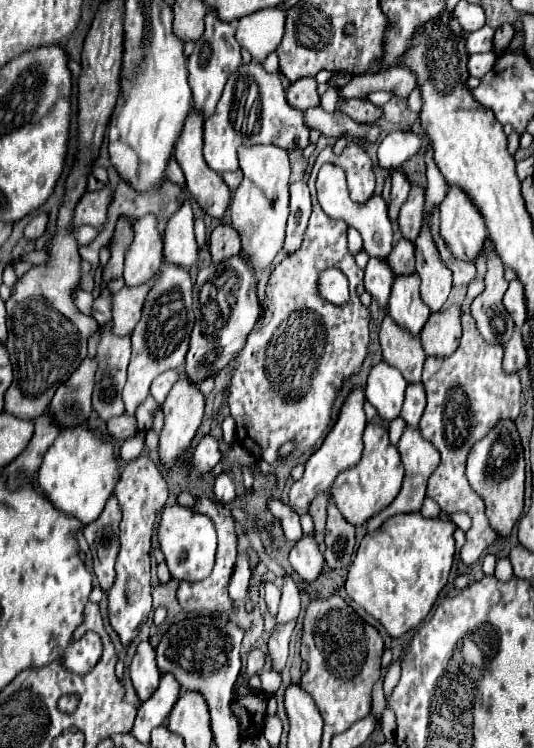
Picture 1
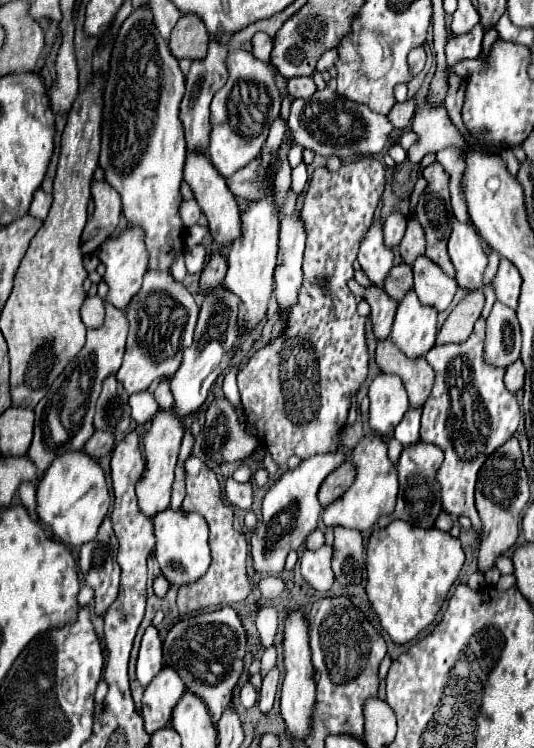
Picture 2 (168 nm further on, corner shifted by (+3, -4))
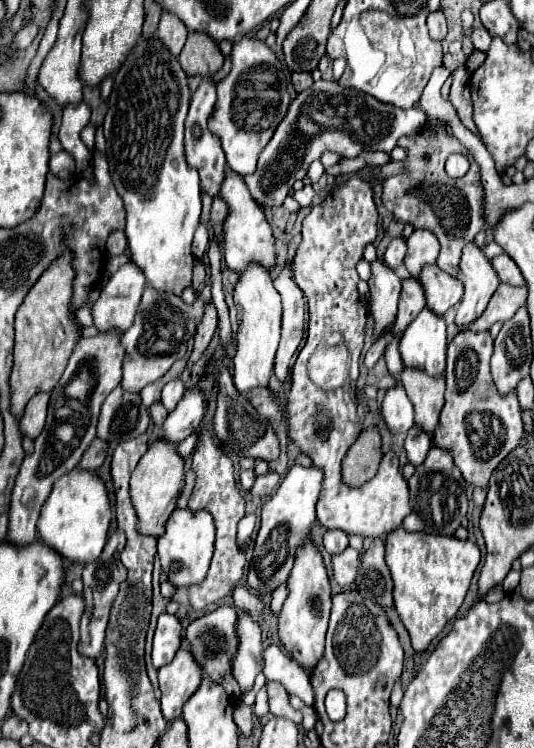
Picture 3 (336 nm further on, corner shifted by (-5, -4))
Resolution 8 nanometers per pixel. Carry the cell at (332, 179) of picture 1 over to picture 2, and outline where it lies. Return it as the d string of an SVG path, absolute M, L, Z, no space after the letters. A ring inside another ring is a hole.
M376 219L376 221L372 223L372 227L368 229L368 235L364 237L364 241L362 241L362 245L360 245L358 263L360 263L362 273L370 279L372 285L384 287L384 279L386 279L390 267L394 265L394 255L392 255L392 251L384 245L380 219Z

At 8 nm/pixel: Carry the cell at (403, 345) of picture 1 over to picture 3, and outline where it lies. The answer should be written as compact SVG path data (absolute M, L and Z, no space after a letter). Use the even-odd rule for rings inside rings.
M404 367L398 383L406 389L408 399L414 405L414 421L426 433L432 433L440 407L444 405L444 377L424 375L420 367Z

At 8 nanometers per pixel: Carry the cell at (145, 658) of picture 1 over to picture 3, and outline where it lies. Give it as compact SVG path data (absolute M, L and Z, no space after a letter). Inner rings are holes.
M162 613L158 617L158 625L156 625L156 633L154 633L154 645L152 645L152 665L156 669L168 665L176 651L180 649L180 621L174 615Z

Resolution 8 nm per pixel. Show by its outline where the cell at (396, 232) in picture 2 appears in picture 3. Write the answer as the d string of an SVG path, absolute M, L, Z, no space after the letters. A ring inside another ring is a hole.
M400 235L400 237L394 237L390 241L388 249L384 251L384 261L390 269L396 269L402 263L404 255L406 255L406 239Z

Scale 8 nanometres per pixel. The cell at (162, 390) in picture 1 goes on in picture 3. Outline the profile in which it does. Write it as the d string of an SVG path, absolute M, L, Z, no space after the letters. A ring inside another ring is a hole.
M172 381L172 383L168 383L164 389L162 389L162 405L168 409L168 411L172 411L174 407L176 407L176 403L182 399L182 395L184 395L184 383L182 381Z

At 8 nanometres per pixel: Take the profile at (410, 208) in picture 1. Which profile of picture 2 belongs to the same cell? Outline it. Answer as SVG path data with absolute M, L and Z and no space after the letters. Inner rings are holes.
M418 219L408 221L408 227L406 227L406 233L404 233L404 239L400 241L398 251L400 251L400 257L406 265L412 265L416 261L416 257L424 255L426 239L424 239L424 229L418 223Z

